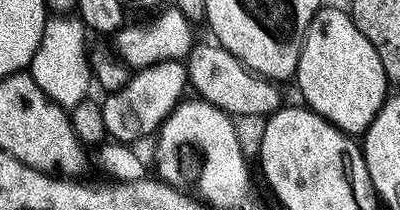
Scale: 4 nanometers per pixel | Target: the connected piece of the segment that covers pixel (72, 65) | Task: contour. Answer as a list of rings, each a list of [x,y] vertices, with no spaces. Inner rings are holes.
[[[70,16],[47,17],[39,46],[30,60],[28,73],[56,105],[68,112],[76,104],[87,101],[90,82],[92,86],[92,58],[86,55],[86,25],[77,16],[66,17]]]

